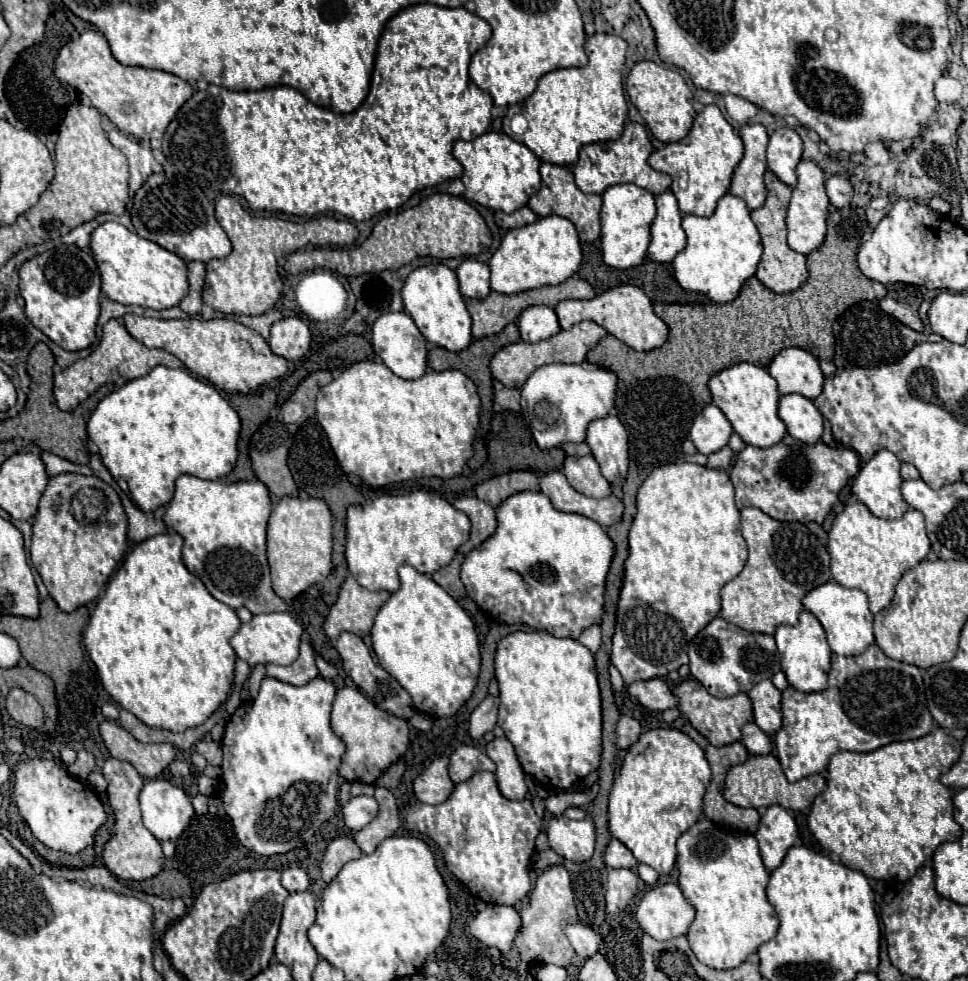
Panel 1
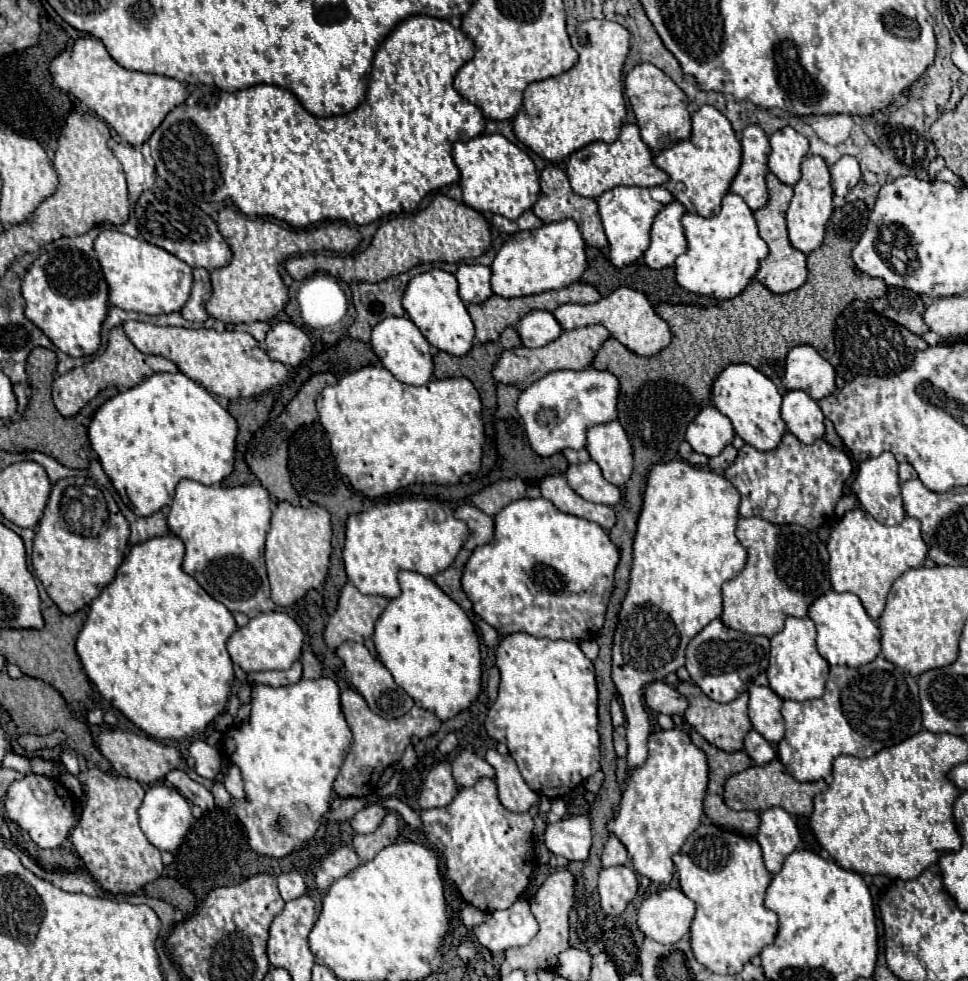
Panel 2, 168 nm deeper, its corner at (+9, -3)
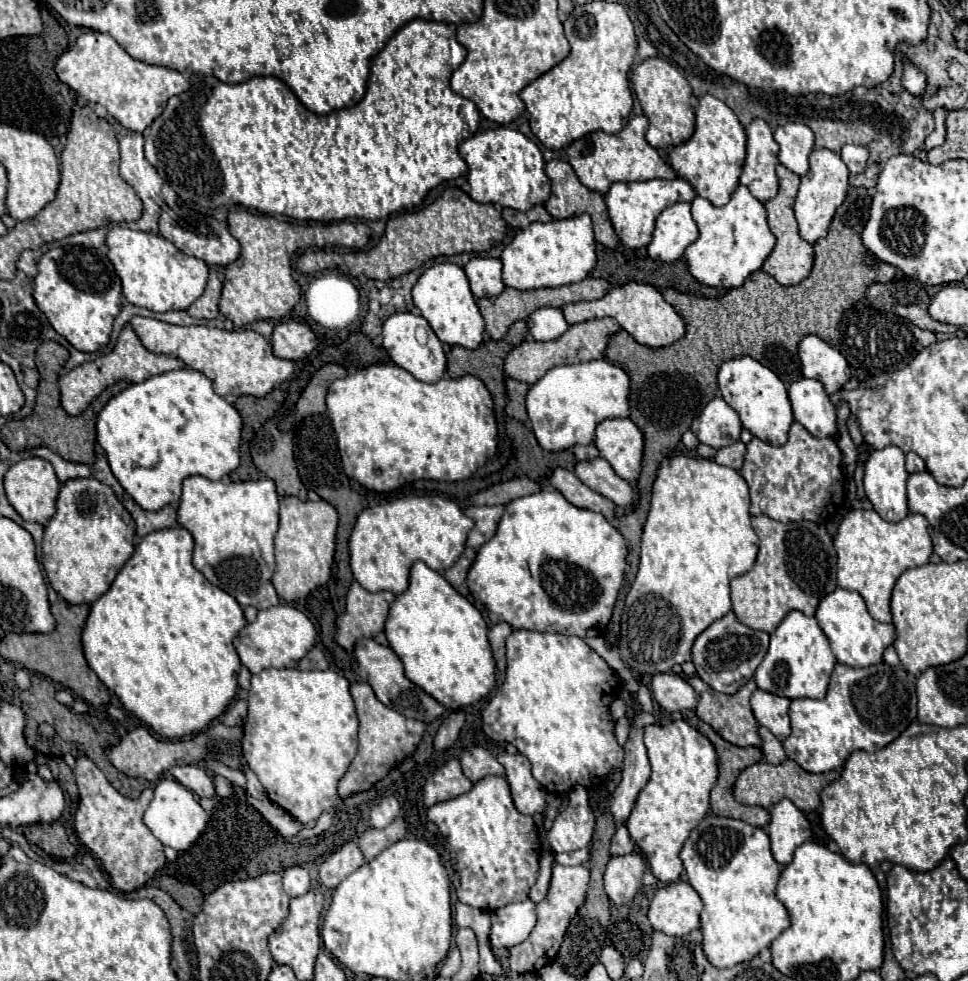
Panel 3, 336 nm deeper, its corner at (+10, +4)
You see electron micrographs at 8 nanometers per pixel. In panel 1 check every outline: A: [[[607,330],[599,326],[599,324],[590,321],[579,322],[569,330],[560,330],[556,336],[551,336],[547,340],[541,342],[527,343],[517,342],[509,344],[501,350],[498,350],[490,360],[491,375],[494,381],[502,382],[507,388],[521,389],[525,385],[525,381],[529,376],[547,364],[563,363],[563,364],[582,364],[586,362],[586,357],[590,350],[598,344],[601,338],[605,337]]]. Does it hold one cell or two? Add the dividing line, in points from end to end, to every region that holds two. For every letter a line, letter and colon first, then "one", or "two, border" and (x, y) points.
A: one

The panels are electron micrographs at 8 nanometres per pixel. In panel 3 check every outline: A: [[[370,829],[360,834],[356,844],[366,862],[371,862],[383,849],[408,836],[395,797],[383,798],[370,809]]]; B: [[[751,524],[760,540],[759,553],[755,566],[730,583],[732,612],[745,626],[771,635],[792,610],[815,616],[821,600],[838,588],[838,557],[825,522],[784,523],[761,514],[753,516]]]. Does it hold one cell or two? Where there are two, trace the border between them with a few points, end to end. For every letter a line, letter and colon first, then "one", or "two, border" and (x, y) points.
A: two, border (400, 816), (384, 827), (371, 827)
B: one

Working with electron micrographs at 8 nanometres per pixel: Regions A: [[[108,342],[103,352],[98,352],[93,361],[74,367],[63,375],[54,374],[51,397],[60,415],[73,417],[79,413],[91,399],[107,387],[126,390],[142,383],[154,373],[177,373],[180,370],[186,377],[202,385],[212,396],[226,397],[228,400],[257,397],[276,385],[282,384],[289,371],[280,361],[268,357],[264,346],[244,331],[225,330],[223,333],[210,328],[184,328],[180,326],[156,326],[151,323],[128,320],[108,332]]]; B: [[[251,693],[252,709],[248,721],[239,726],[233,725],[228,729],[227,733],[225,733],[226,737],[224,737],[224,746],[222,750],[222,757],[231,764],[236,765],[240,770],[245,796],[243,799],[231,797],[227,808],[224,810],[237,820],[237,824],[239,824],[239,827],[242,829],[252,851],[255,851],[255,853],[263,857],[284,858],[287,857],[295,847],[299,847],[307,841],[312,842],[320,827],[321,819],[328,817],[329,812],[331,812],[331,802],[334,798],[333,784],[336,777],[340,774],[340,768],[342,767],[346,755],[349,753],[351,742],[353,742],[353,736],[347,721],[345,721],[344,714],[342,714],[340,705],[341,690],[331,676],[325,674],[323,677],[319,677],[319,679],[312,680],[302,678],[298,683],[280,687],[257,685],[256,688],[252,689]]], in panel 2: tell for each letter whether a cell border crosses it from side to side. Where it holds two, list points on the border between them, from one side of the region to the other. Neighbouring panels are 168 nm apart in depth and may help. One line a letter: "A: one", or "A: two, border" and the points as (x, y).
A: two, border (122, 326), (125, 335), (139, 350), (148, 354), (160, 354), (171, 360), (179, 369)
B: one

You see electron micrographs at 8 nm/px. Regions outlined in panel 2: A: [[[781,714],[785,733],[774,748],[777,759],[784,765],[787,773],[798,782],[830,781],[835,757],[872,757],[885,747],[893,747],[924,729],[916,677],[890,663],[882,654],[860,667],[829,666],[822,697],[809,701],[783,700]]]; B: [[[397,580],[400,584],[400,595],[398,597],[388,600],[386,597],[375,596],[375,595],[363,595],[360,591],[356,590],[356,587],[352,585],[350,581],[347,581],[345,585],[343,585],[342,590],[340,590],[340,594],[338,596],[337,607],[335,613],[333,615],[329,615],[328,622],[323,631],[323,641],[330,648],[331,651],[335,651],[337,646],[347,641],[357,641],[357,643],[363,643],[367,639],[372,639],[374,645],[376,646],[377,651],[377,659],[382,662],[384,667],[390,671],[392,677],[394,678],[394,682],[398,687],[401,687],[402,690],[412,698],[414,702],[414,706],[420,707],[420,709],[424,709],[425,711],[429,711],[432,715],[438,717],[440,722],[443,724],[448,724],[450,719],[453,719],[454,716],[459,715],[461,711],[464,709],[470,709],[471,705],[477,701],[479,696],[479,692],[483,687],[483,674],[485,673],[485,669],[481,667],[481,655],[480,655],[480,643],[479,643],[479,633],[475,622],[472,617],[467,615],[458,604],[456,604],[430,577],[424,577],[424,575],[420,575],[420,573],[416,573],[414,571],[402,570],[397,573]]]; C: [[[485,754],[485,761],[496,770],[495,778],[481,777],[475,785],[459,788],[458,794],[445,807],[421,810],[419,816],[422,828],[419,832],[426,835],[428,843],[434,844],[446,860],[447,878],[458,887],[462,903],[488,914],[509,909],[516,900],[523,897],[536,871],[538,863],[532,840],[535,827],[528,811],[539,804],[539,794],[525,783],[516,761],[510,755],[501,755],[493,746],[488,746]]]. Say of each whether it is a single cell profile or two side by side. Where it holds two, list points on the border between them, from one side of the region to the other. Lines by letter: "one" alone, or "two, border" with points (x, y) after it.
A: one
B: two, border (389, 600), (375, 620), (371, 638)
C: two, border (493, 778), (499, 802), (515, 812), (527, 812)

